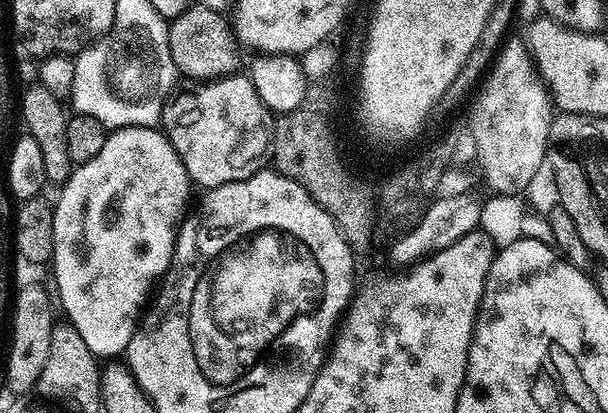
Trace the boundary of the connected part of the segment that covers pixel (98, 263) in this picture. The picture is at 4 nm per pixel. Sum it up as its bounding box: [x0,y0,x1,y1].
[50,127,194,357]

